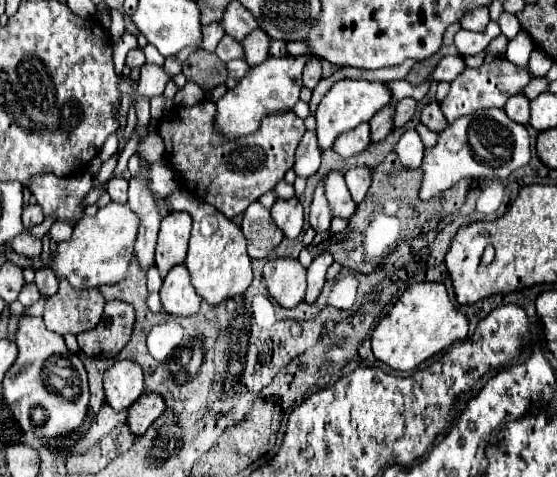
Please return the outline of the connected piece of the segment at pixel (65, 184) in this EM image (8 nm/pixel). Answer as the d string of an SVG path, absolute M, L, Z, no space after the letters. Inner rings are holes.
M88 172L78 178L58 178L48 174L34 176L26 184L26 188L44 208L44 214L56 212L58 218L70 218L76 224L84 216L84 208L80 206L80 202L90 192L92 180Z

